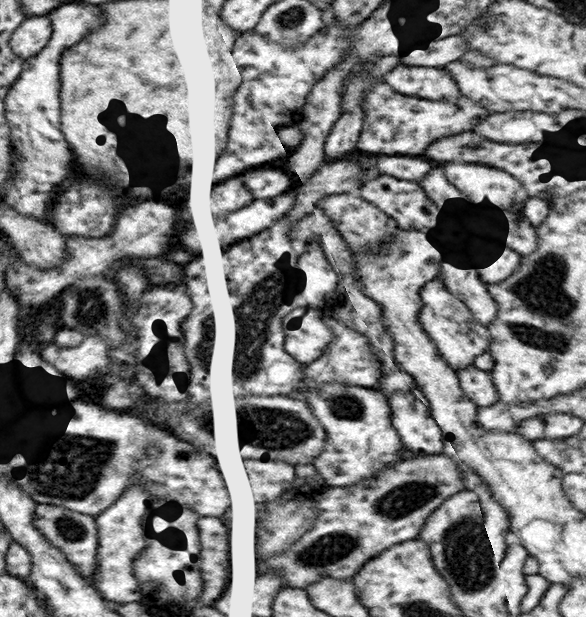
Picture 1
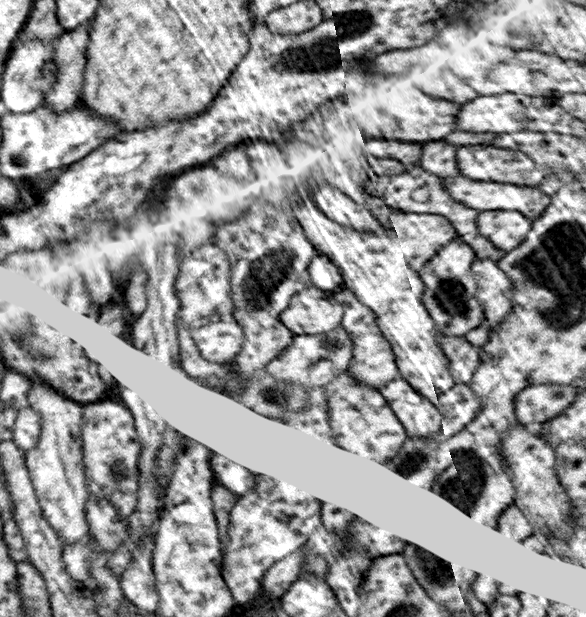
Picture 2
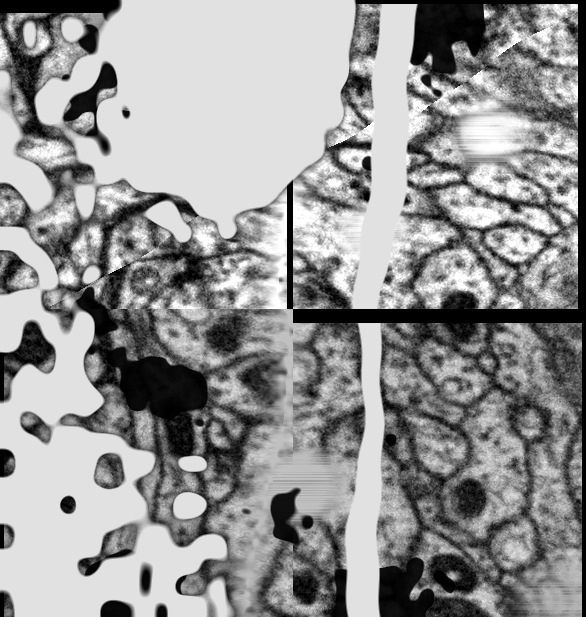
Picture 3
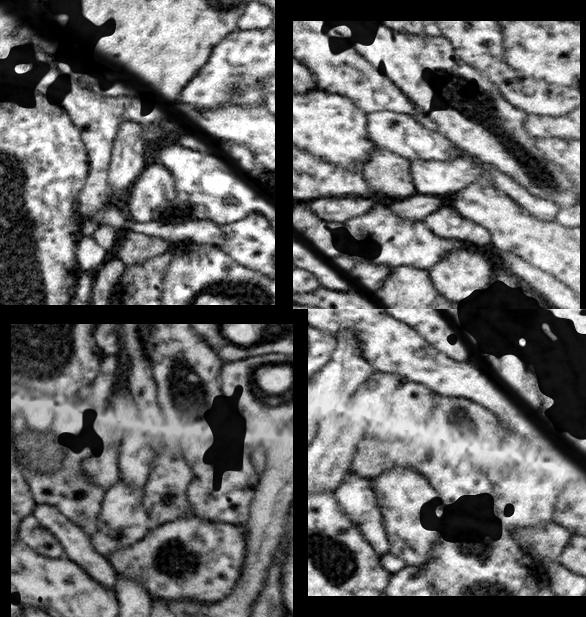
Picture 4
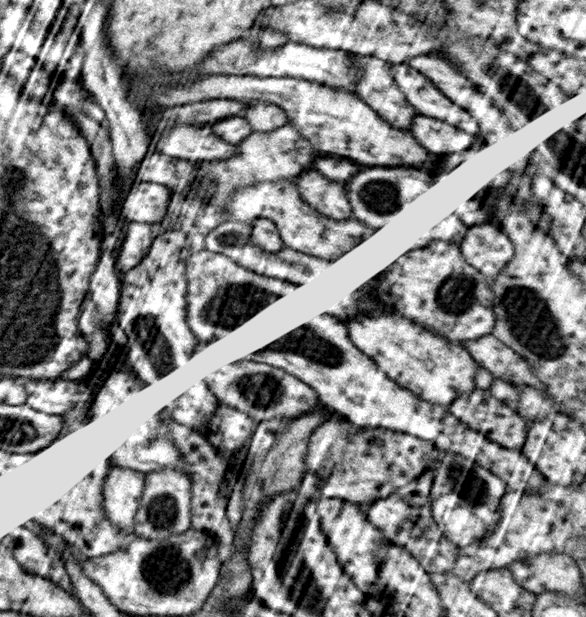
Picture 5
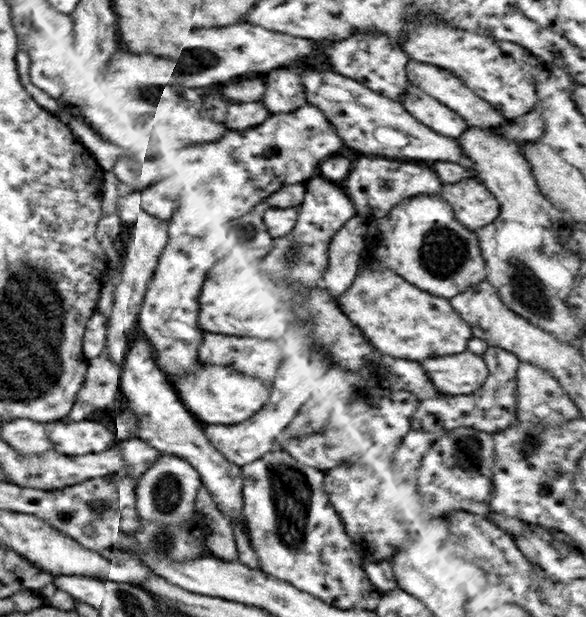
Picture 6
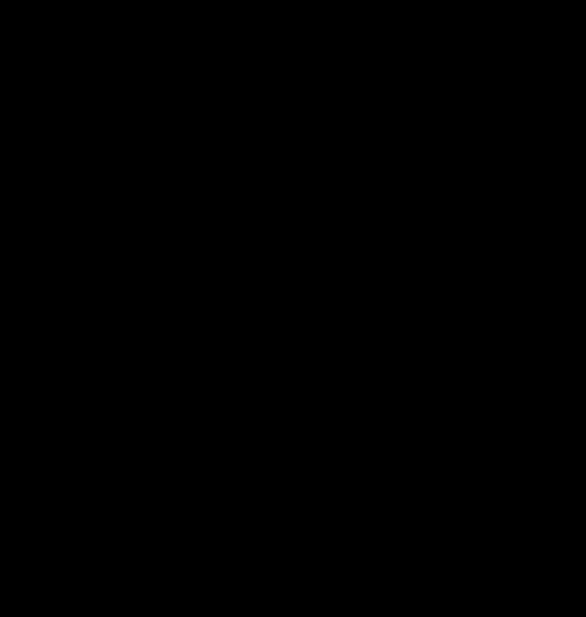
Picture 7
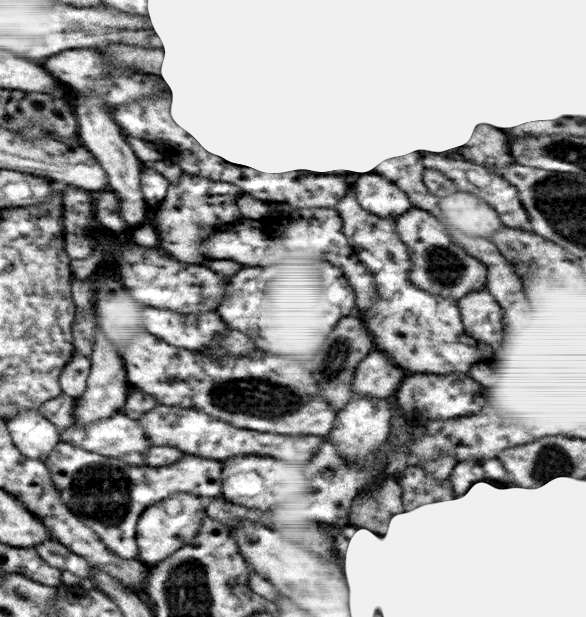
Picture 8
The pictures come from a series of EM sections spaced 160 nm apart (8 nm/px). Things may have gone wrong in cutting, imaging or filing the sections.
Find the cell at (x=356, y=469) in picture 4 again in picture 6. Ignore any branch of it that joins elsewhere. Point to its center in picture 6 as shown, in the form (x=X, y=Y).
(x=495, y=409)

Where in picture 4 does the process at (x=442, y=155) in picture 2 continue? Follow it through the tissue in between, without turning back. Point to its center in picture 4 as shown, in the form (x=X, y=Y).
(x=389, y=174)

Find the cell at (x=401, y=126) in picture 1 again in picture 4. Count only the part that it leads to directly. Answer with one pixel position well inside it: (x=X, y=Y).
(x=323, y=123)

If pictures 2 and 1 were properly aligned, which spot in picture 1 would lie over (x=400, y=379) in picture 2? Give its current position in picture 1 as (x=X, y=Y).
(x=413, y=404)

